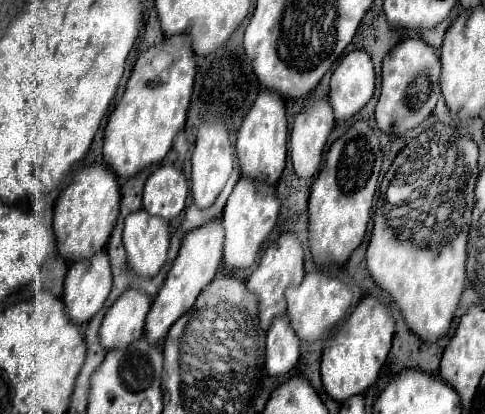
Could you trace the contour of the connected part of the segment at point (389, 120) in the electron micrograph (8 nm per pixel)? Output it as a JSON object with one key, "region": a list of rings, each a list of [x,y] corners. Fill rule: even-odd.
{"region":[[[405,39],[385,55],[385,71],[381,77],[381,95],[375,107],[375,119],[383,133],[401,135],[415,129],[429,117],[441,97],[439,89],[441,63],[437,51],[423,39]]]}

